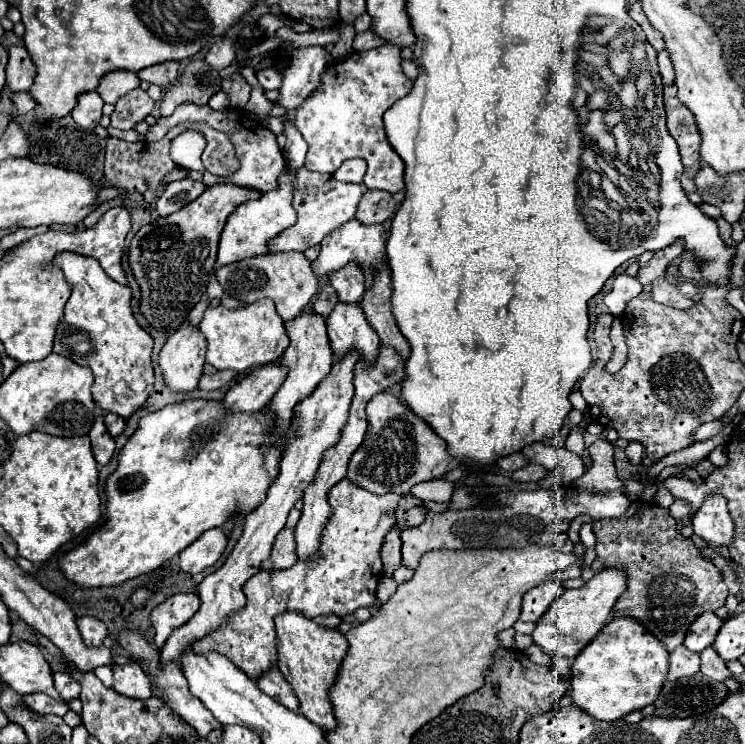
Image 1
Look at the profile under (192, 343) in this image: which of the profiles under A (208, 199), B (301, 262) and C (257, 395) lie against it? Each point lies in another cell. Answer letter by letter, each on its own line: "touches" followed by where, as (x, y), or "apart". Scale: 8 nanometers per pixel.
A: touches (178, 327)
B: apart
C: apart

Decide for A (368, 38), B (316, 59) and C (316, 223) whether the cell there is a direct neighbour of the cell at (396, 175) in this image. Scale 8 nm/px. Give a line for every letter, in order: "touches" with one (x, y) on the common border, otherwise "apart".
A: touches (369, 48)
B: touches (317, 88)
C: touches (317, 171)

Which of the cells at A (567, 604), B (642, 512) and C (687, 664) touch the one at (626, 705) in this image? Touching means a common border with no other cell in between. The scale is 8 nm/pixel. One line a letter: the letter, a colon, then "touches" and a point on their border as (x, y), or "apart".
A: touches (592, 639)
B: touches (646, 629)
C: touches (668, 665)

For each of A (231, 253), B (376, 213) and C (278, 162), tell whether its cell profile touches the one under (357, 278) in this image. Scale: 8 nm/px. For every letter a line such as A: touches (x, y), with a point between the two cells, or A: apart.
A: apart
B: apart
C: apart

